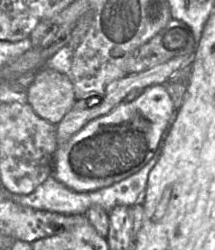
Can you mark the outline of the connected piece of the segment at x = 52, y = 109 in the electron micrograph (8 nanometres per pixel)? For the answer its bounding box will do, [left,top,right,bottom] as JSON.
[27,67,75,125]

